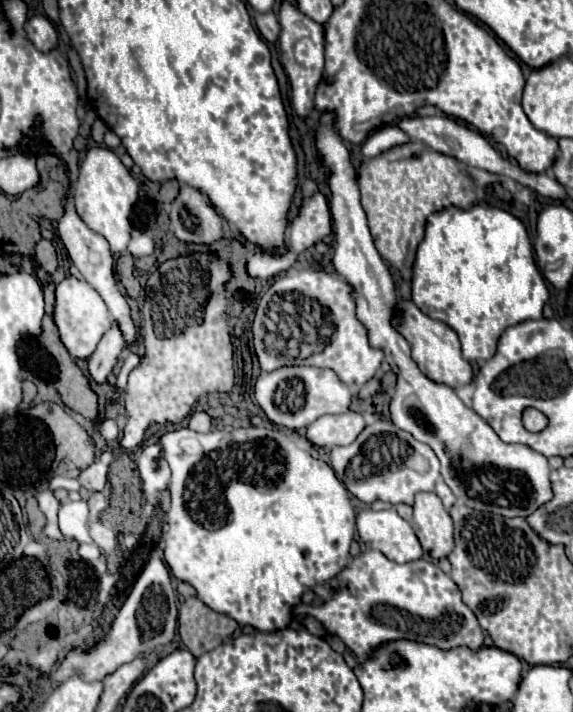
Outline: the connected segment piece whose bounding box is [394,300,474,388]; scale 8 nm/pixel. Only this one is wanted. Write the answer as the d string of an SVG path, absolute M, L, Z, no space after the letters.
M400 300L398 304L400 316L394 320L394 326L400 330L400 334L406 338L406 342L412 348L412 360L420 366L422 374L438 384L446 384L450 388L462 388L470 384L474 372L468 360L464 360L460 350L460 340L454 330L450 330L446 324L428 318L424 312L416 308L414 302Z

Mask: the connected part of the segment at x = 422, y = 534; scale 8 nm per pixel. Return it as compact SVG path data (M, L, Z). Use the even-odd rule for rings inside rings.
M434 492L416 494L412 528L430 558L448 558L454 548L454 526L450 514Z

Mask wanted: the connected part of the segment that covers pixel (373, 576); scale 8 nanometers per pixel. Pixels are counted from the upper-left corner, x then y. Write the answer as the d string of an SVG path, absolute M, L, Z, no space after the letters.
M364 550L352 562L348 562L348 566L334 580L330 580L330 584L318 586L316 594L324 600L324 604L316 608L316 618L324 624L324 628L330 634L340 636L358 660L368 658L372 648L376 648L378 644L398 638L426 642L442 650L452 650L458 646L468 646L472 650L482 648L484 634L474 612L462 602L460 590L454 584L454 580L448 574L444 574L434 562L428 560L396 564L388 560L380 550Z

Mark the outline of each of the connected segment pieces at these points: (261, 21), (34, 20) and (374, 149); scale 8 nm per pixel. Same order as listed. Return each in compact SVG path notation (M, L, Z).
M274 12L258 14L256 16L256 26L258 26L258 32L262 34L262 38L266 38L268 42L276 42L278 40L280 22L278 22L278 18L276 18Z
M32 16L26 24L26 34L40 52L50 52L58 46L58 34L46 16Z
M384 126L376 132L372 132L364 144L362 144L362 156L364 158L374 158L386 150L392 150L394 146L402 146L408 144L410 138L408 134L404 134L398 126Z

